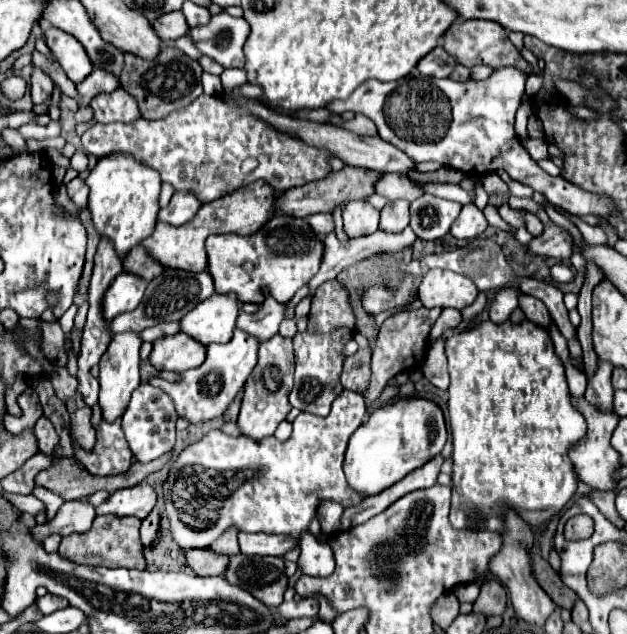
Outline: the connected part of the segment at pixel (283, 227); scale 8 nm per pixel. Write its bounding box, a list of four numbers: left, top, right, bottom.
[206,215,324,305]

